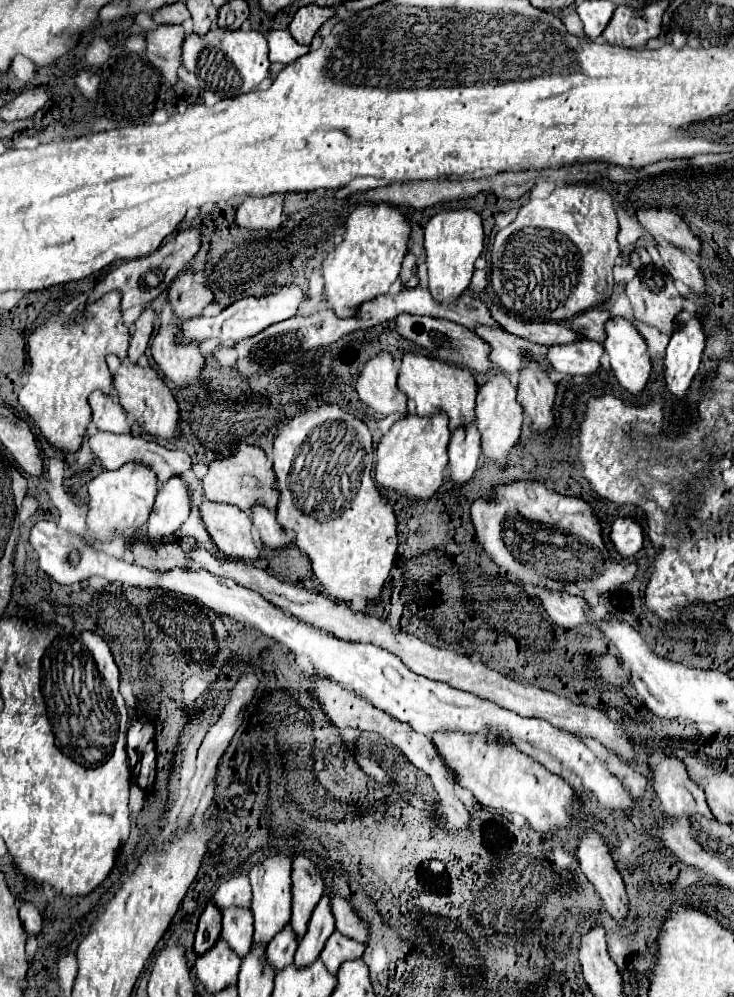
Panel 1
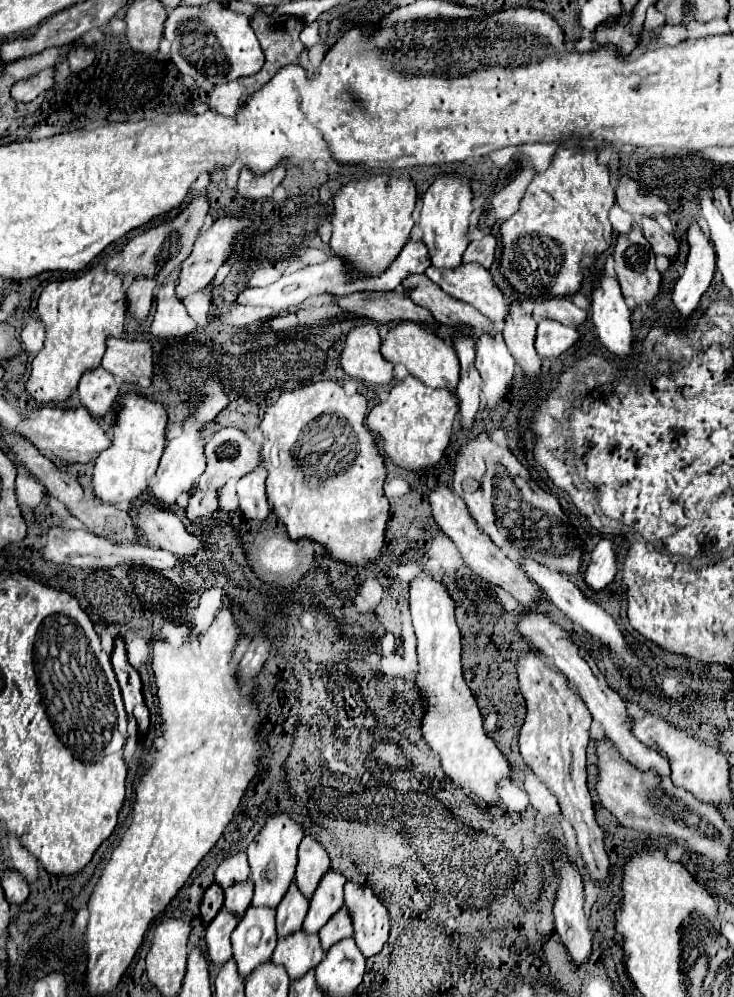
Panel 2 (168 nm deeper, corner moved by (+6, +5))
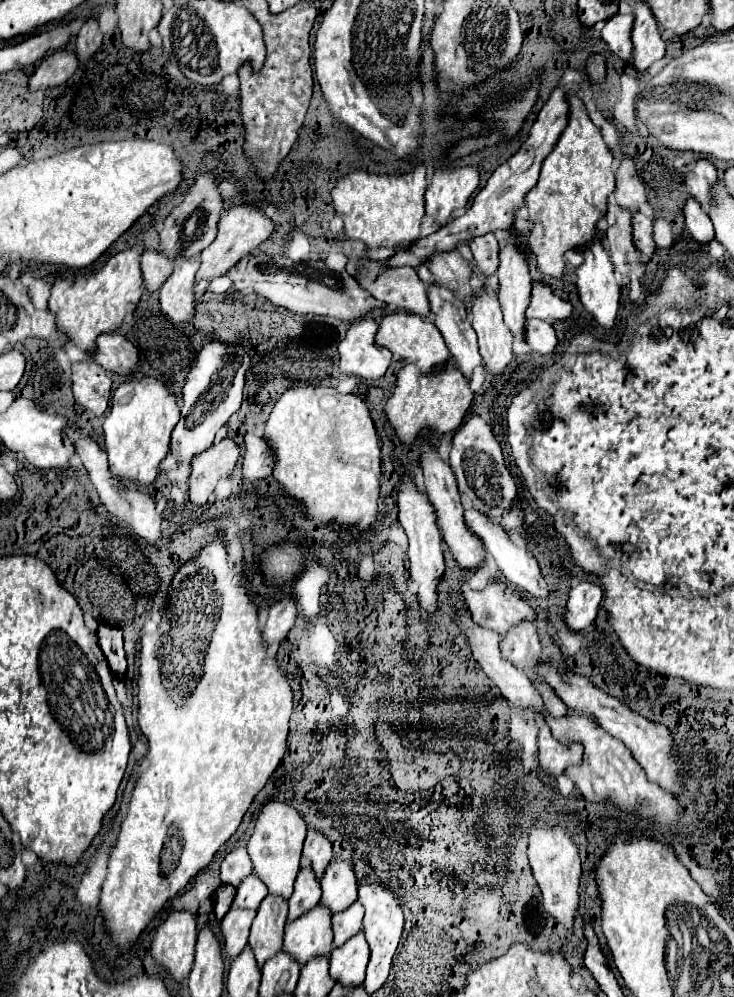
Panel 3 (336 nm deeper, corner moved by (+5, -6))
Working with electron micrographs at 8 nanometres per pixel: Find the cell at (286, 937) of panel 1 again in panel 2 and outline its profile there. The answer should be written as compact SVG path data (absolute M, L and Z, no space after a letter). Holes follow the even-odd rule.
M292 883L288 893L284 895L284 901L280 901L280 905L276 907L278 939L300 931L302 929L302 921L306 917L306 911L308 911L308 899L302 897L302 893L296 887L296 883Z

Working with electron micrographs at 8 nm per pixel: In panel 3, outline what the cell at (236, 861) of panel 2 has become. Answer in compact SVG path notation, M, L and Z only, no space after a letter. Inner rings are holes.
M235 848L231 850L225 860L221 862L221 882L223 884L231 884L231 886L239 886L239 882L249 876L253 872L251 868L251 860L245 848Z

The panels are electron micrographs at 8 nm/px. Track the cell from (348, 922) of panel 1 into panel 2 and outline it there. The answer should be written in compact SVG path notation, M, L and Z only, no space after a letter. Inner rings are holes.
M348 881L344 885L344 909L348 909L352 919L354 941L362 955L376 955L384 947L390 931L386 907L370 889Z

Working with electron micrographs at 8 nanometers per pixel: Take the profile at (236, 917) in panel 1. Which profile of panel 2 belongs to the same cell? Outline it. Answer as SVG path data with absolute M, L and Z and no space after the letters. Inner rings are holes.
M244 881L238 885L232 885L224 891L226 899L224 899L224 909L228 909L232 915L236 915L238 919L244 917L246 909L250 907L252 901L252 881Z

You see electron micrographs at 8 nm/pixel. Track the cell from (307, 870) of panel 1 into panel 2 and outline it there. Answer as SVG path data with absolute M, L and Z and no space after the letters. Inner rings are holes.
M306 835L300 843L298 867L296 867L296 885L306 899L312 897L312 893L316 891L320 879L328 869L330 869L328 853L316 839Z

